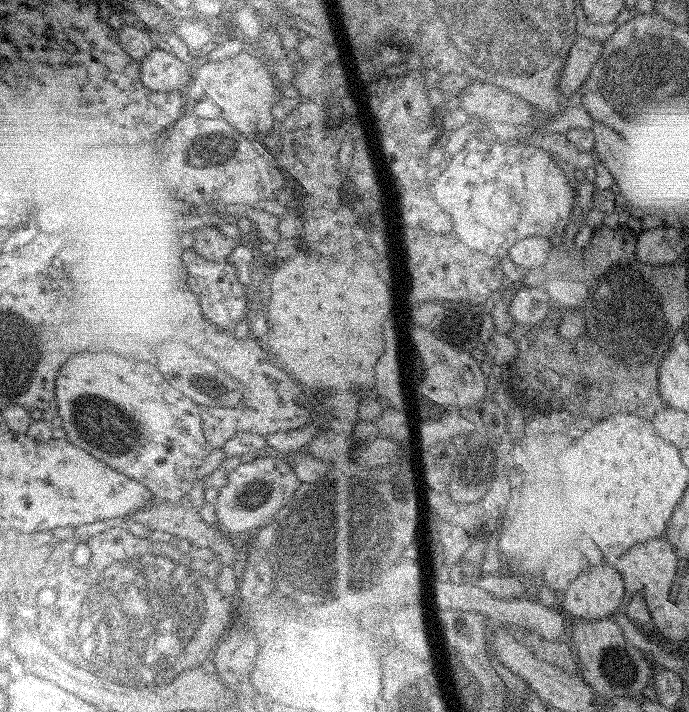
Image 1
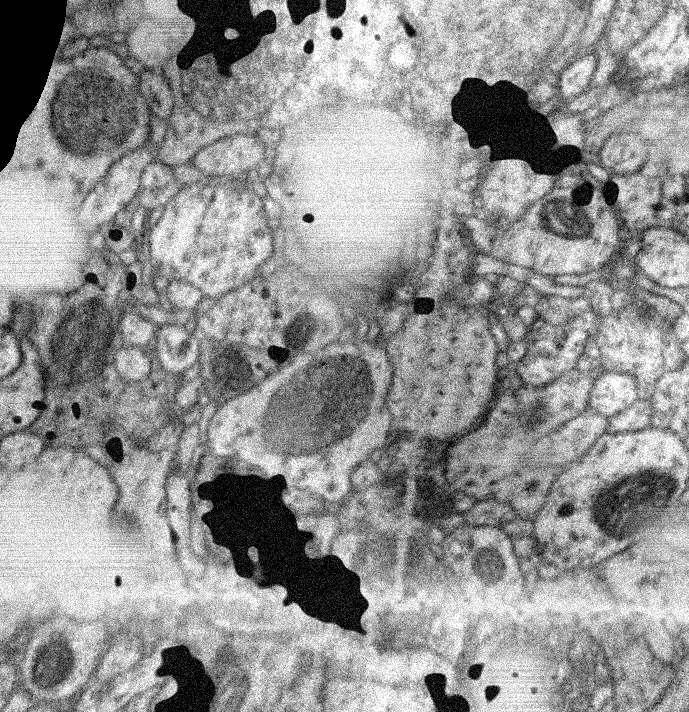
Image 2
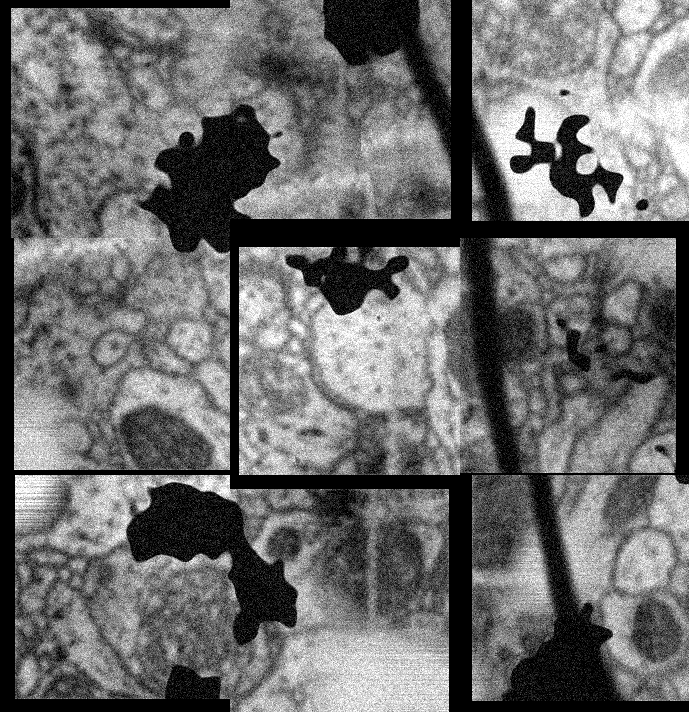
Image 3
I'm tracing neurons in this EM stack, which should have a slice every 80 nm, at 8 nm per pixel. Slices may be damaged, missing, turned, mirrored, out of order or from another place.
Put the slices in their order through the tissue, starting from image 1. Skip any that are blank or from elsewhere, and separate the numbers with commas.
1, 2, 3

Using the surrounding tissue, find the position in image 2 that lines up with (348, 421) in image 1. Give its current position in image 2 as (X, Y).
(406, 474)

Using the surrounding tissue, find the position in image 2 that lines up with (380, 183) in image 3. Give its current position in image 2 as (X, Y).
(426, 267)

